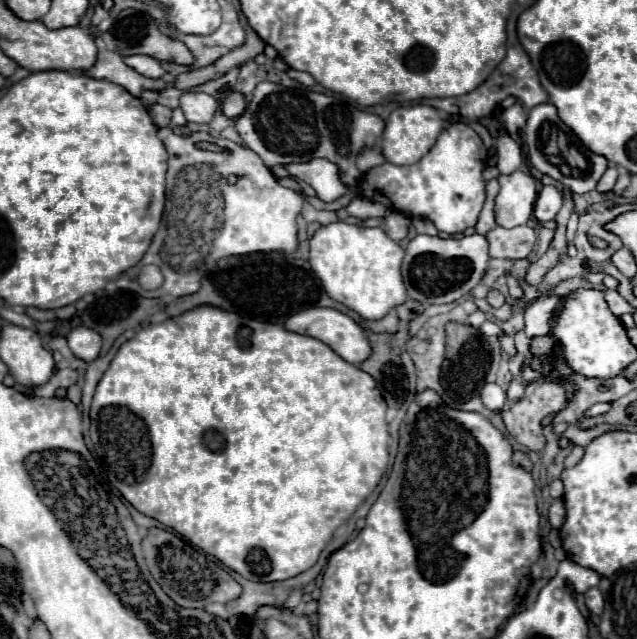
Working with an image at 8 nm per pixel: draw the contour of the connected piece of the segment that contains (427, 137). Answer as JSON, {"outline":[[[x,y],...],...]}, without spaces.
{"outline":[[[422,103],[410,107],[398,107],[390,113],[386,121],[386,129],[380,137],[380,149],[386,161],[394,165],[412,165],[418,163],[432,149],[440,131],[442,131],[442,115],[438,109]]]}

